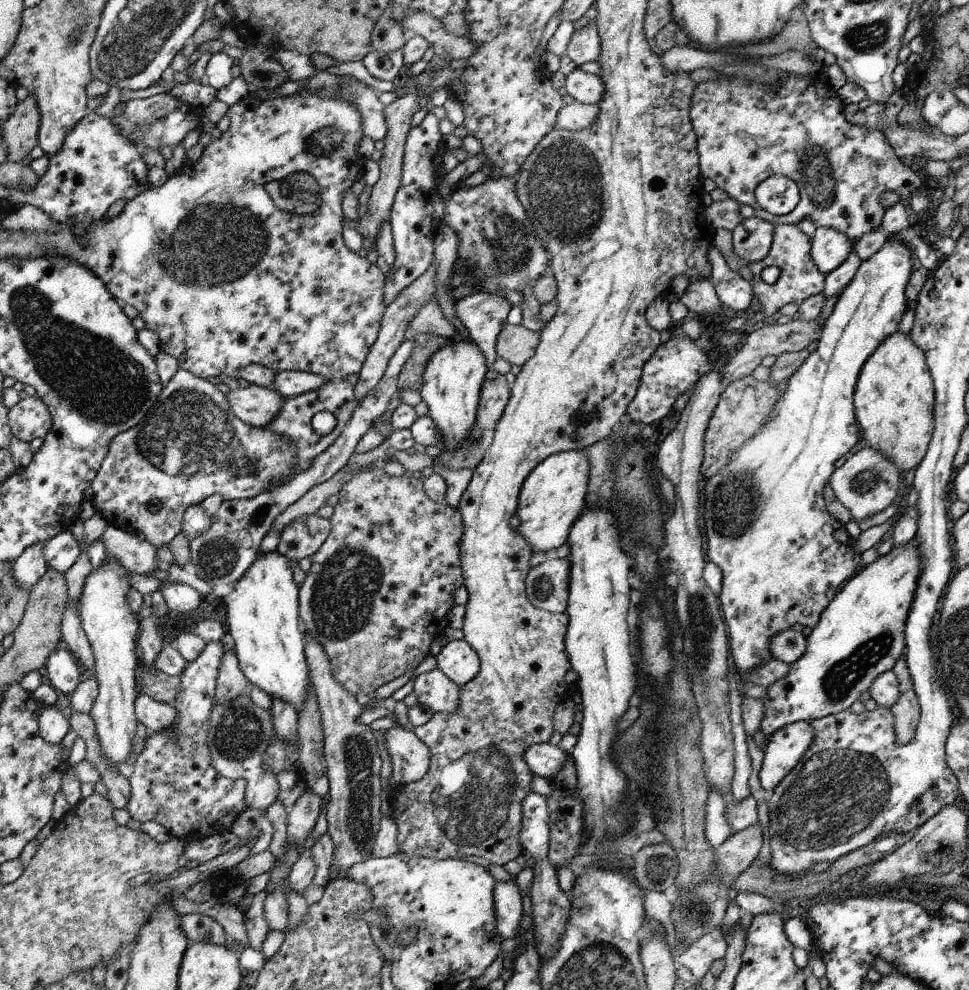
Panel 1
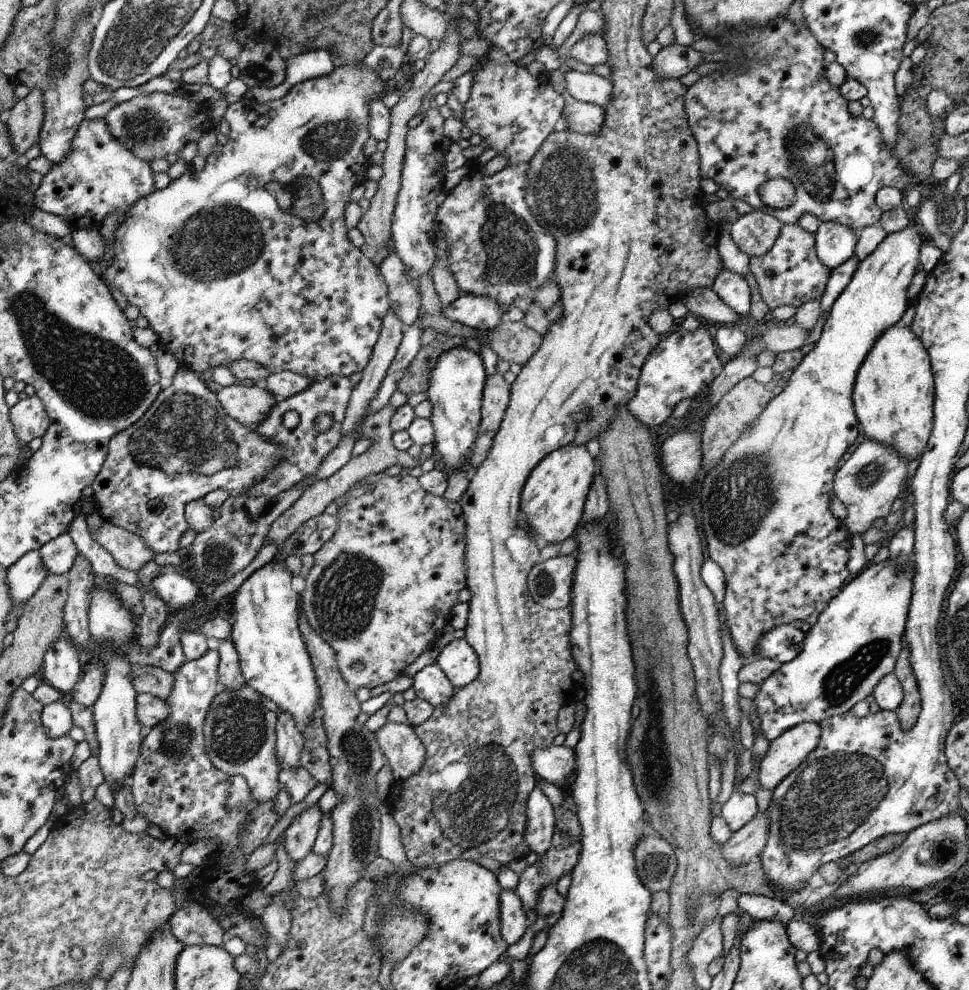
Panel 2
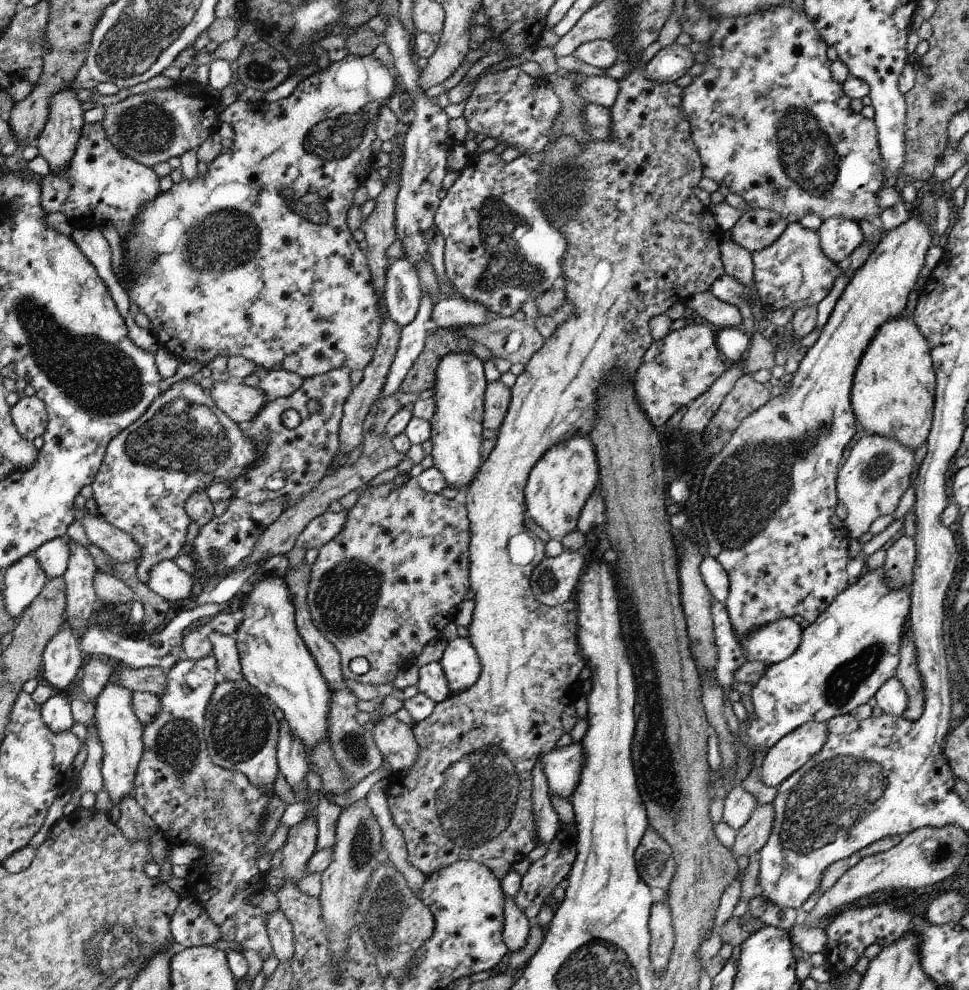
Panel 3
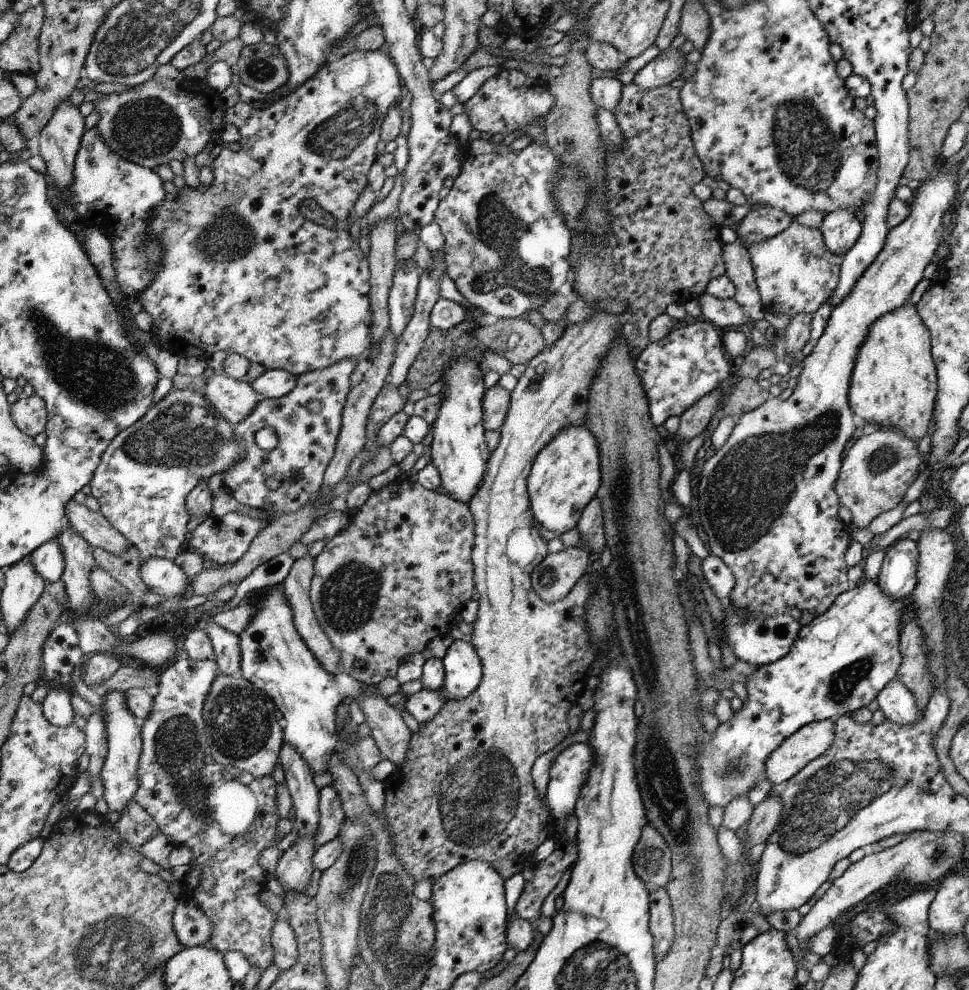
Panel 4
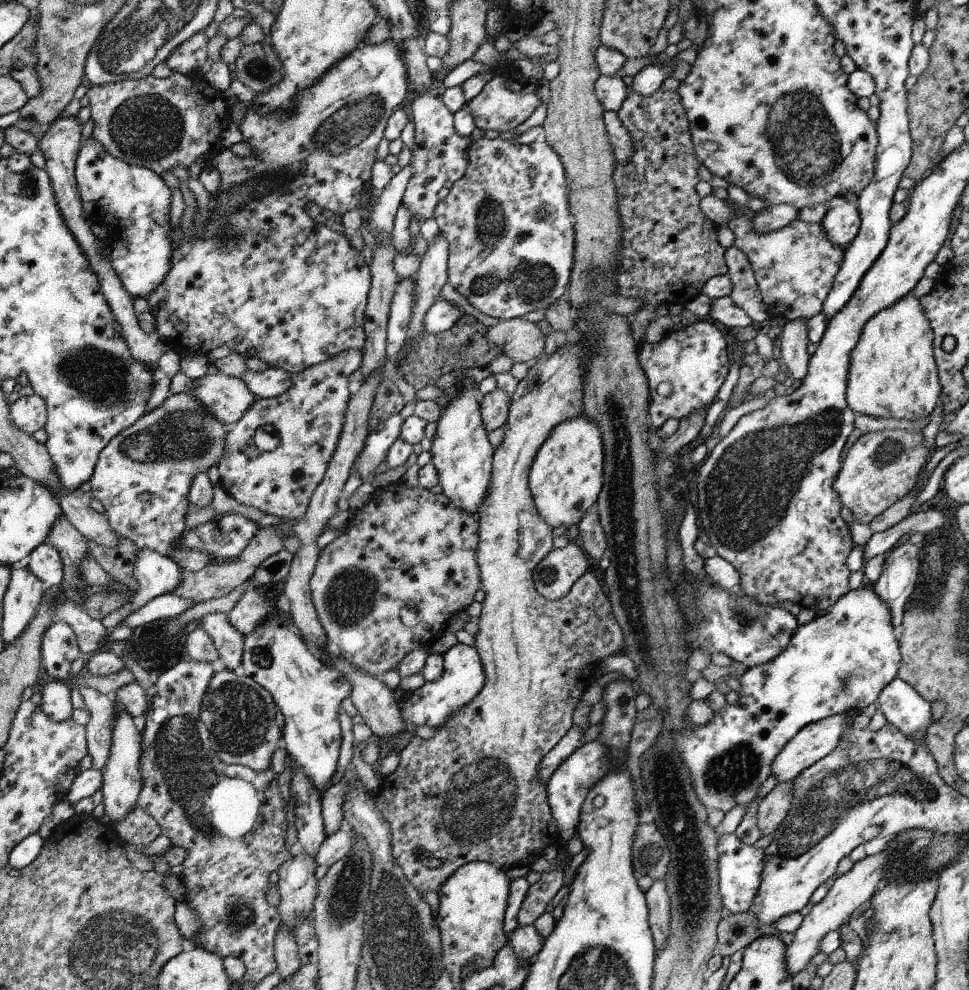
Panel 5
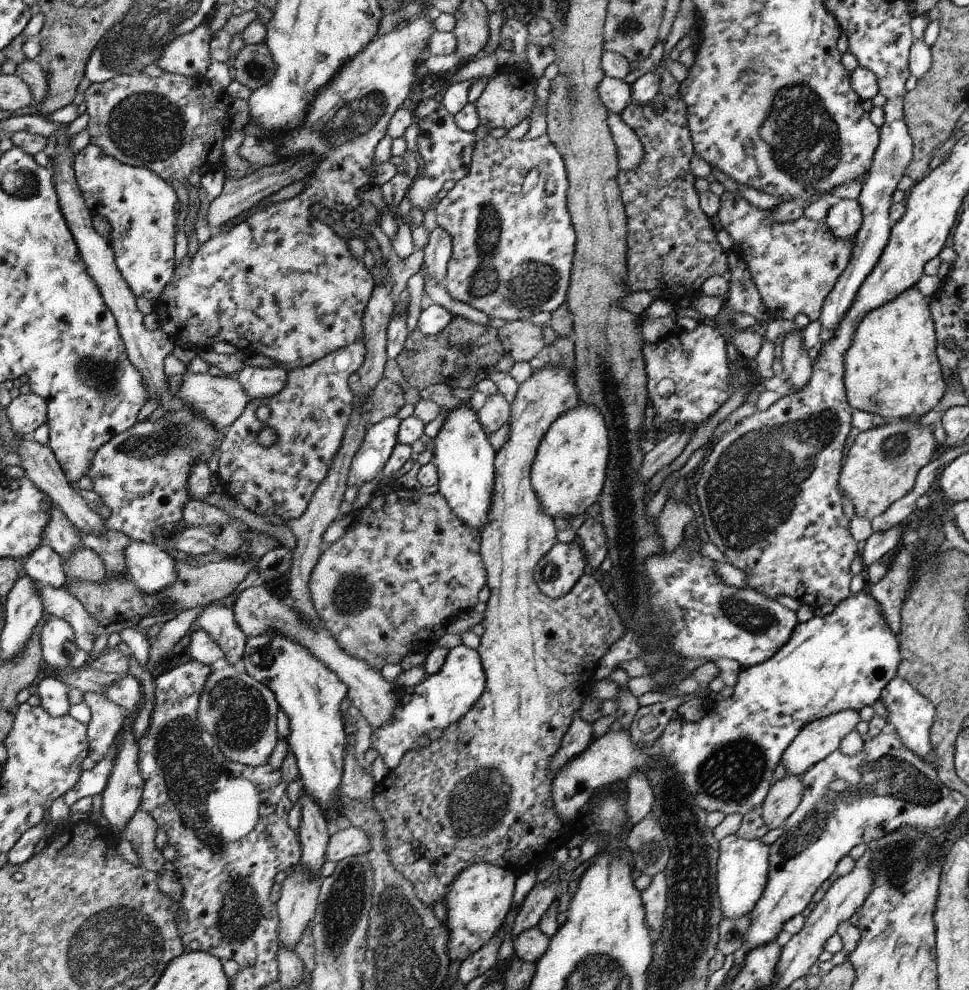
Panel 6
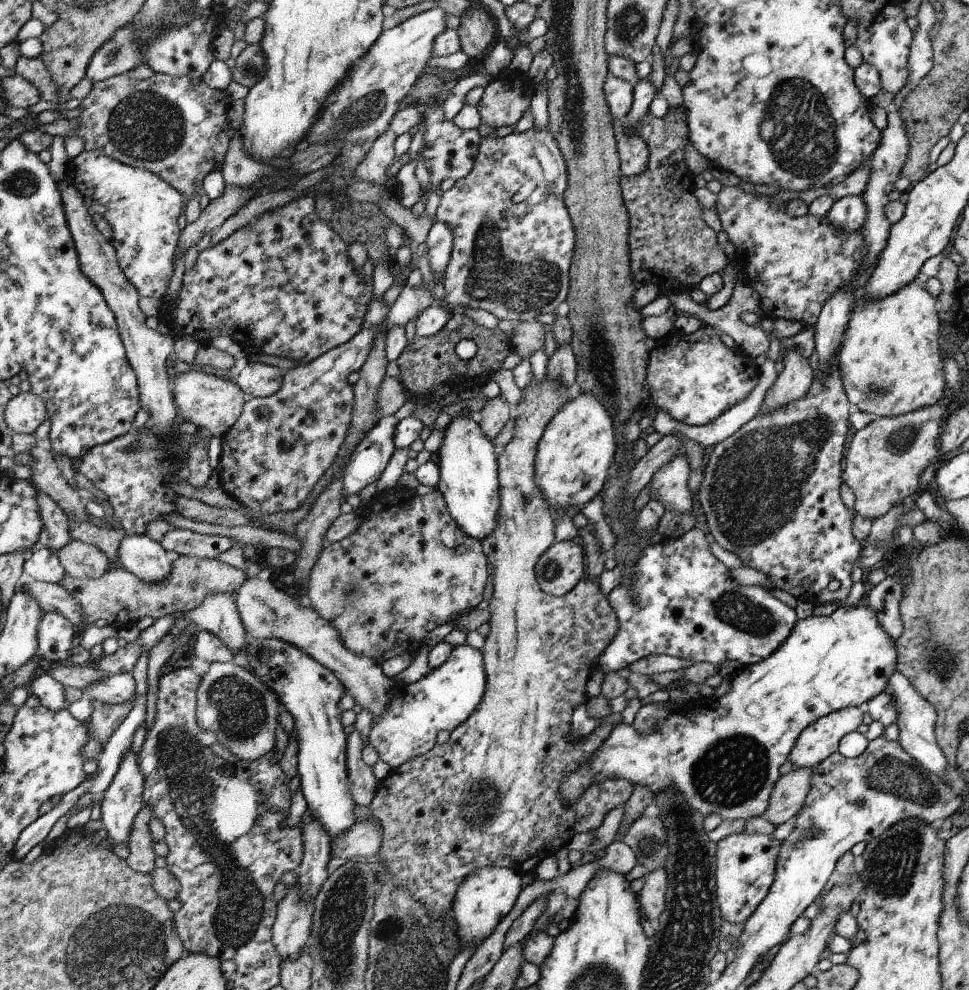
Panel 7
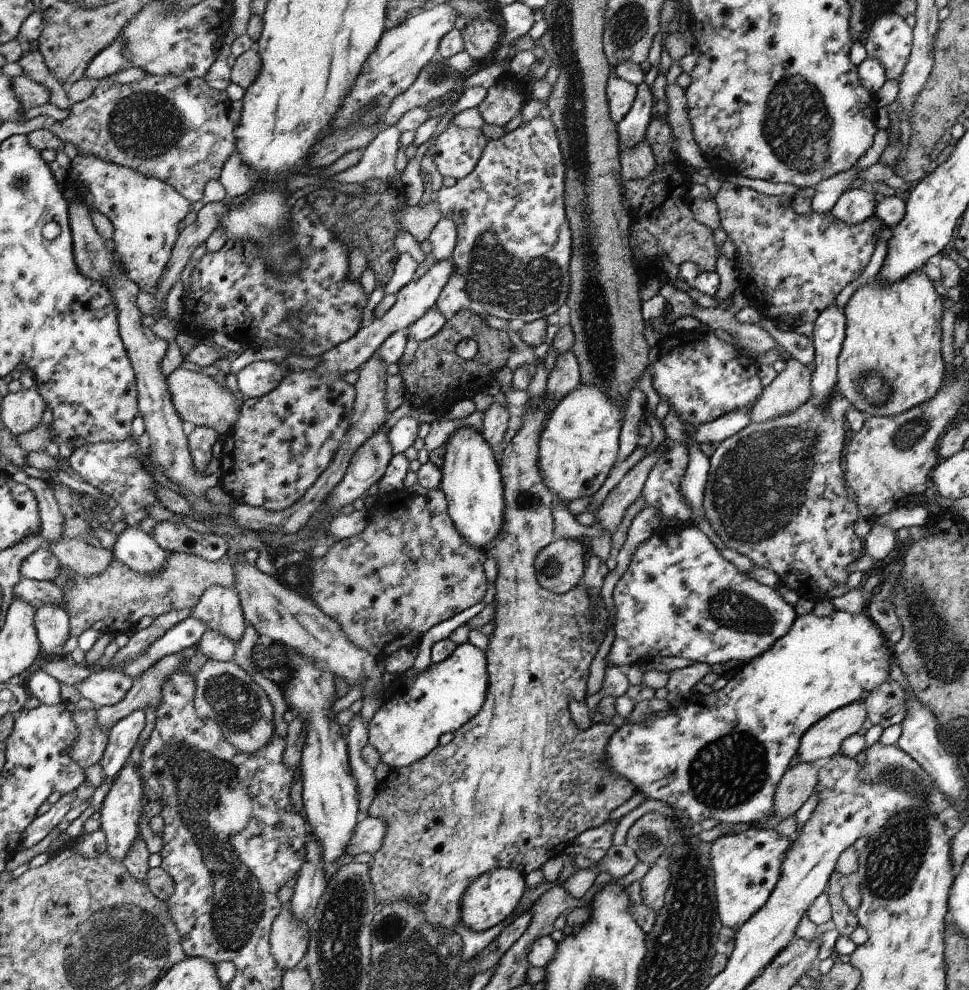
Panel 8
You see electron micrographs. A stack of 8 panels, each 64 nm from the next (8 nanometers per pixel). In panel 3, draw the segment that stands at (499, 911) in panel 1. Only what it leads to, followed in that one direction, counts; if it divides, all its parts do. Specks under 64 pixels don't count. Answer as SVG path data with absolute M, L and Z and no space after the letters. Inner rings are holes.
M505 896L503 939L510 952L526 946L532 921L518 908L512 897Z

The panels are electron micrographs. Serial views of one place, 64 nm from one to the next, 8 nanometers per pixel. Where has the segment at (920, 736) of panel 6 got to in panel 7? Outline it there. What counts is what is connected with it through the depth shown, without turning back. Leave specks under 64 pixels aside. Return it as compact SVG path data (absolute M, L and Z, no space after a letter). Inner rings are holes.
M898 670L894 671L894 674L890 677L886 690L893 691L891 698L895 702L895 710L897 712L894 723L896 723L896 726L899 728L899 743L902 745L902 748L910 754L913 759L918 760L924 768L935 772L937 777L944 782L944 784L947 784L943 778L946 772L947 760L942 749L938 746L935 737L936 709Z

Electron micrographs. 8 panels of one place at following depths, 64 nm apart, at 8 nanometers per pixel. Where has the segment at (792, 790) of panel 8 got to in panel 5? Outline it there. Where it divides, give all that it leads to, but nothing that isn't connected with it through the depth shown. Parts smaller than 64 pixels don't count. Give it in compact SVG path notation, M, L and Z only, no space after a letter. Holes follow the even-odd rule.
M784 782L773 788L760 802L756 812L756 826L763 836L774 832L788 814L793 799L793 782Z

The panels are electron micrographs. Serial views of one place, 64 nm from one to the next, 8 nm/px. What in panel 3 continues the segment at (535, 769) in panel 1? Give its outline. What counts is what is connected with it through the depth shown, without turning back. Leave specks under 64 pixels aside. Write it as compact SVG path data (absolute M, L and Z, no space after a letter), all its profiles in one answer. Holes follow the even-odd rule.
M580 743L554 747L539 756L539 764L549 784L550 796L558 795L570 800L580 780L583 762Z

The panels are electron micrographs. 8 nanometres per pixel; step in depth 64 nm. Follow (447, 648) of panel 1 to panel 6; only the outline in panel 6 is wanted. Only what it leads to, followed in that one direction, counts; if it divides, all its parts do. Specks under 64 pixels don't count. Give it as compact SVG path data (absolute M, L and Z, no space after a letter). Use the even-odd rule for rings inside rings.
M463 644L449 649L440 672L427 677L415 687L396 688L397 705L393 717L388 724L373 730L371 746L379 752L389 770L393 771L405 752L432 742L425 735L427 730L445 729L449 724L460 721L461 716L472 708L484 692L485 680L485 672L476 649Z

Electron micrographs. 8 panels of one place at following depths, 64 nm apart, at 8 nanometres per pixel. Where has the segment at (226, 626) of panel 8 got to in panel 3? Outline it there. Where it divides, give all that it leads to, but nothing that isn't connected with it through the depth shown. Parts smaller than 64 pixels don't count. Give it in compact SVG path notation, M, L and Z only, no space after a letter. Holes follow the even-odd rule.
M207 632L207 634L214 645L213 654L218 660L220 680L241 681L244 679L235 637L214 632Z

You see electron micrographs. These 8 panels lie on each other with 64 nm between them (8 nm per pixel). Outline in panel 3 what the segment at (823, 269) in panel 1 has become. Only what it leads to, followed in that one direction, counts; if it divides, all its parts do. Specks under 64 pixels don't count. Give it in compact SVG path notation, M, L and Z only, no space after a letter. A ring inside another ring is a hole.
M830 217L822 221L817 233L824 256L837 265L841 265L864 238L857 222L842 217Z

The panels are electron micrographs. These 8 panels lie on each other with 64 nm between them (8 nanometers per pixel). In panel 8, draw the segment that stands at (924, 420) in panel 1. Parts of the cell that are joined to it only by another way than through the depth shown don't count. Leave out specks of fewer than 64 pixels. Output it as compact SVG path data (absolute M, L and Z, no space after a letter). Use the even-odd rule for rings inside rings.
M919 269L911 275L908 275L906 279L891 285L882 285L877 278L874 278L874 280L870 280L865 285L862 285L849 298L849 301L844 308L847 320L845 339L843 340L843 345L837 358L837 388L838 392L840 392L842 396L845 396L846 400L849 400L852 408L860 410L867 416L887 417L899 415L910 410L912 407L927 403L931 398L936 396L936 393L945 383L944 368L946 368L946 366L942 359L942 352L940 351L940 348L942 348L942 328L940 326L942 318L942 300L941 296L938 295L934 289L933 282L933 279L929 280L928 276Z

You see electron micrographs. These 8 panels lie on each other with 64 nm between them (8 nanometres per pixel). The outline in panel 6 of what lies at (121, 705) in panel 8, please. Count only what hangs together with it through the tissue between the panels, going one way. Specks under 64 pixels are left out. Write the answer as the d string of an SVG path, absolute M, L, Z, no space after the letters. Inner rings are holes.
M86 691L83 693L83 700L91 712L90 722L87 724L90 755L96 762L100 762L108 754L129 714L102 693Z

